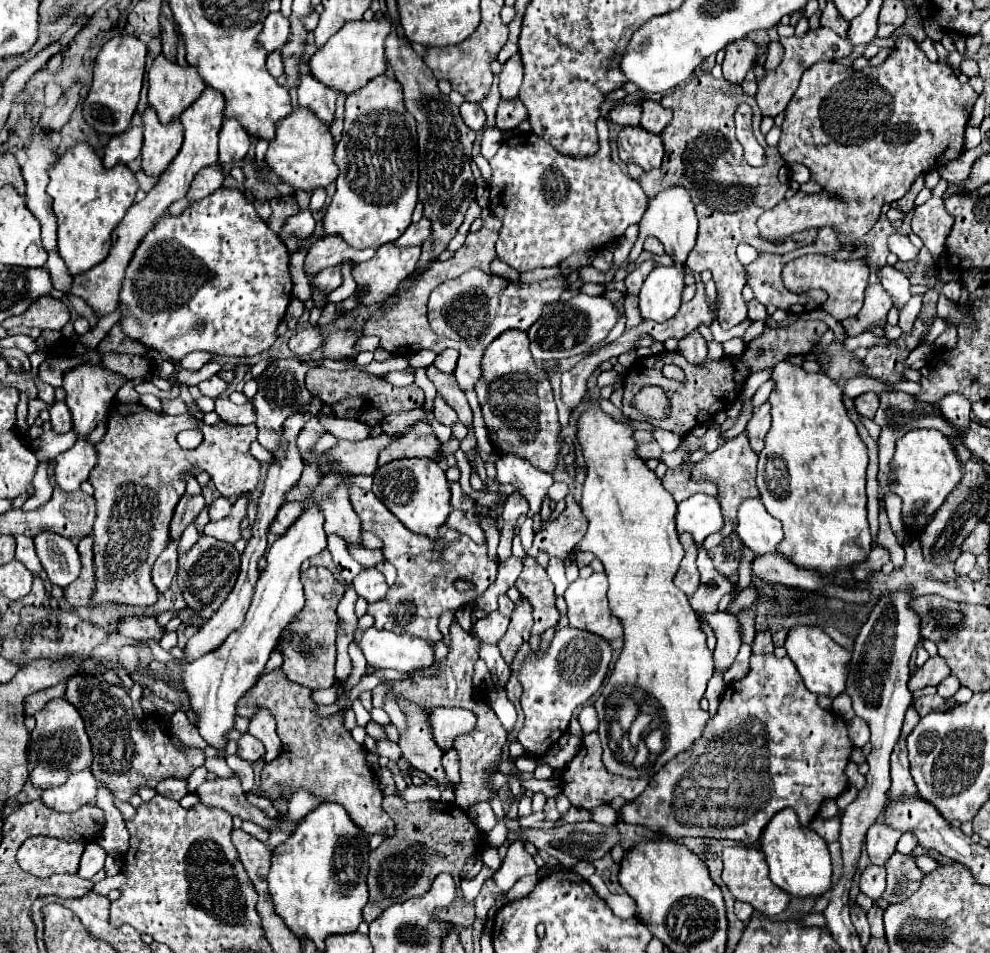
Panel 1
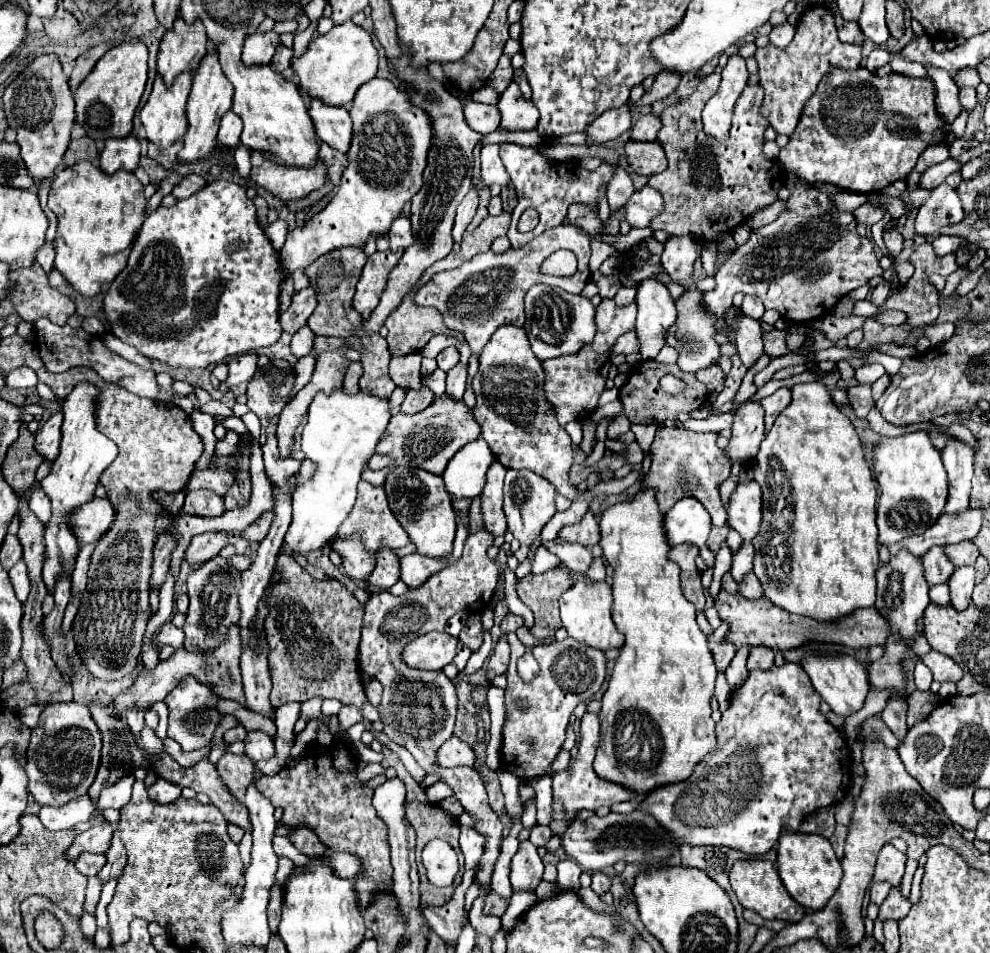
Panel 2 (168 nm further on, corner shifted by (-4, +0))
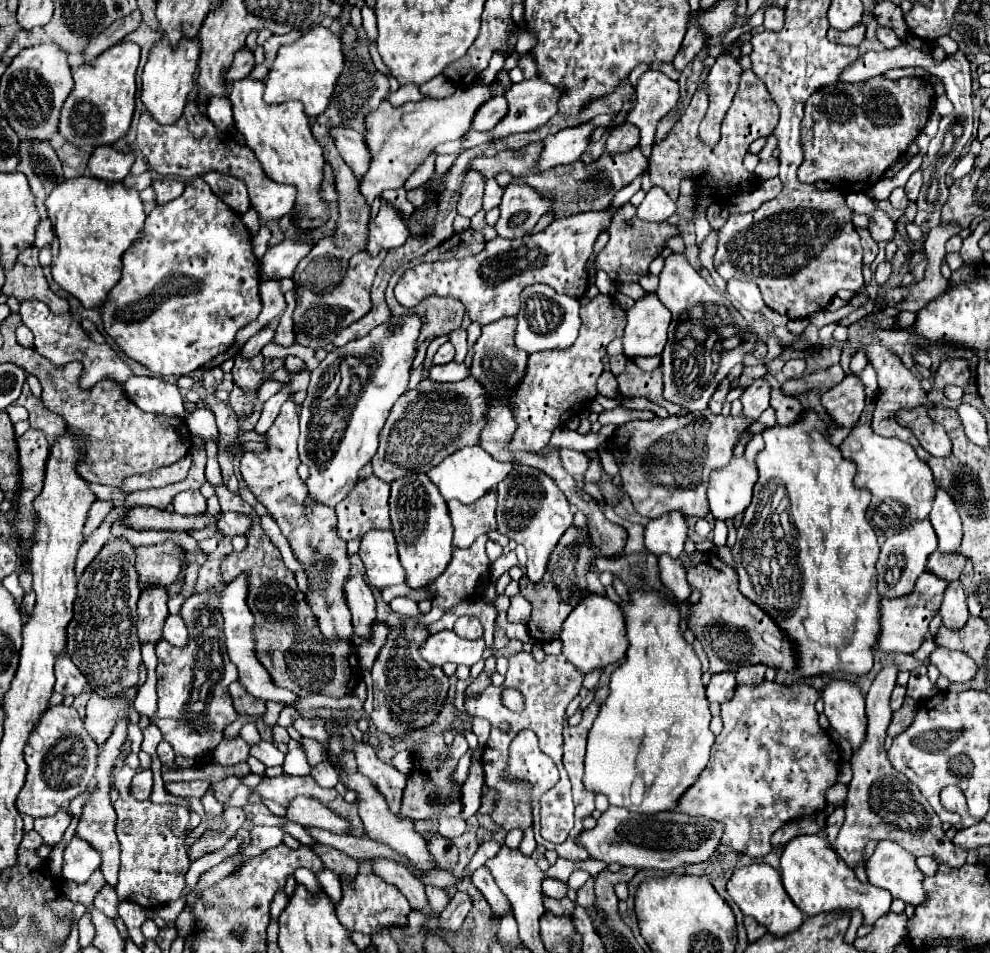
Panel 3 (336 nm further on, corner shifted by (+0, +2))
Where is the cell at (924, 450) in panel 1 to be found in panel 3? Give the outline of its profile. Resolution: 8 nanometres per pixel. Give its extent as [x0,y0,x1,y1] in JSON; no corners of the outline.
[841,426,937,536]

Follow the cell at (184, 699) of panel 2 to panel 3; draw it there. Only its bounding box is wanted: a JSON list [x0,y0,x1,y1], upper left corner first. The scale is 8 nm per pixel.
[151,588,237,768]

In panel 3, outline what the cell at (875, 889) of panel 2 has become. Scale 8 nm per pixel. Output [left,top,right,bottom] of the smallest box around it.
[781,834,891,924]

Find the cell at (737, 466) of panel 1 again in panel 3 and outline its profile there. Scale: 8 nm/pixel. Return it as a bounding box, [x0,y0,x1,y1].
[741,380,769,422]

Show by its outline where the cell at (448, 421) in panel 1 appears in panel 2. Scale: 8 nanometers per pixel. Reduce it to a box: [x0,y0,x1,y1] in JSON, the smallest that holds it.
[447,362,467,398]

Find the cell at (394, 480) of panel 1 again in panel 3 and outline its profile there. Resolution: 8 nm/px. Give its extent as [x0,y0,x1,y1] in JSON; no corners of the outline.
[389,474,453,588]

